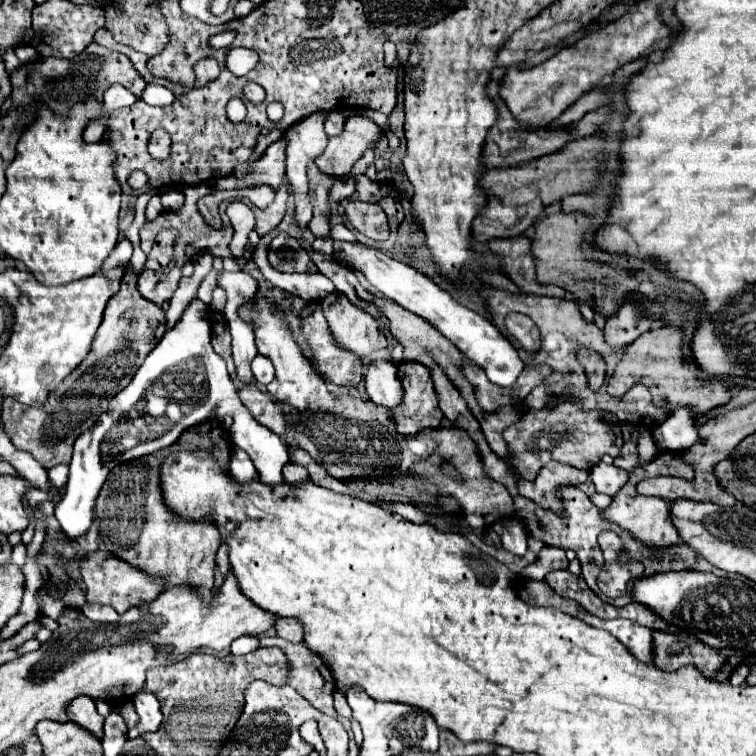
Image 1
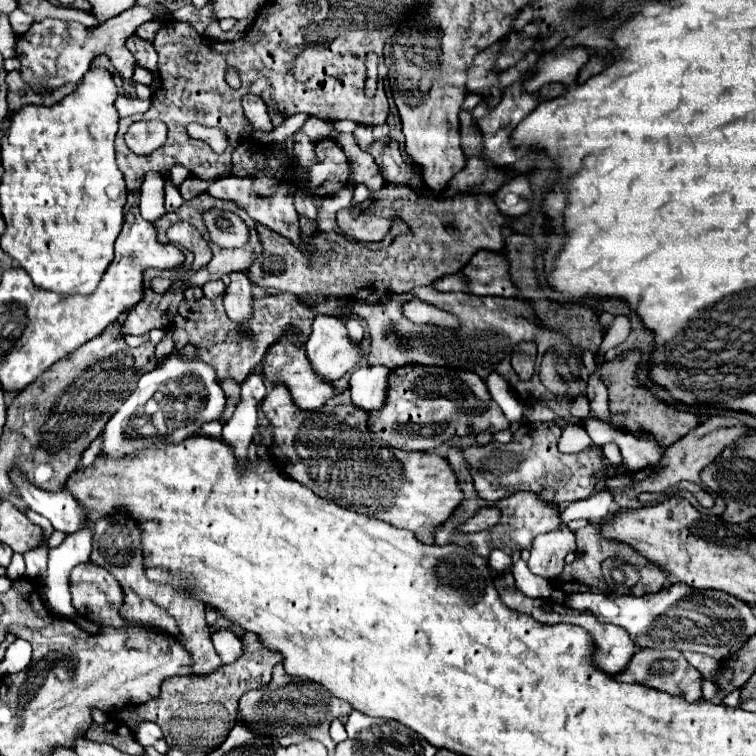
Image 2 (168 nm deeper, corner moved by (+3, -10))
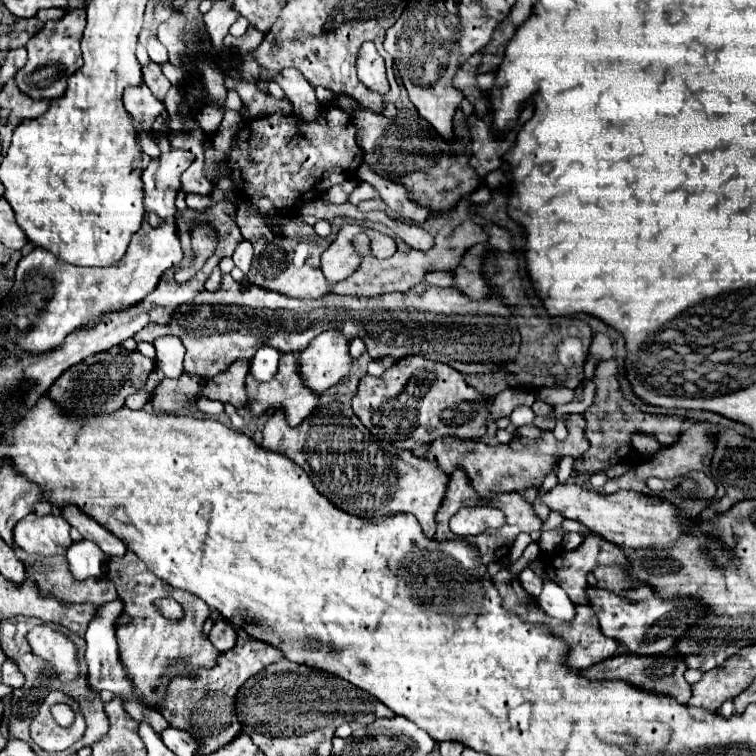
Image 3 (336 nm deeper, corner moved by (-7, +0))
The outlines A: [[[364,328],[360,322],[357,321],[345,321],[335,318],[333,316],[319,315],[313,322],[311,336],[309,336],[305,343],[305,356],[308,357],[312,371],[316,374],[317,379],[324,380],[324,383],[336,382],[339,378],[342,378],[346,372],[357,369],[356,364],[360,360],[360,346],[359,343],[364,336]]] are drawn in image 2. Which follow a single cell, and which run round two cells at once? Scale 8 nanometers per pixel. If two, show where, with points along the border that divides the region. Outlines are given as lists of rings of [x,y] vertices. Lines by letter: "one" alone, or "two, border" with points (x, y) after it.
A: two, border (348, 321), (345, 324), (347, 334), (351, 340), (358, 344)

